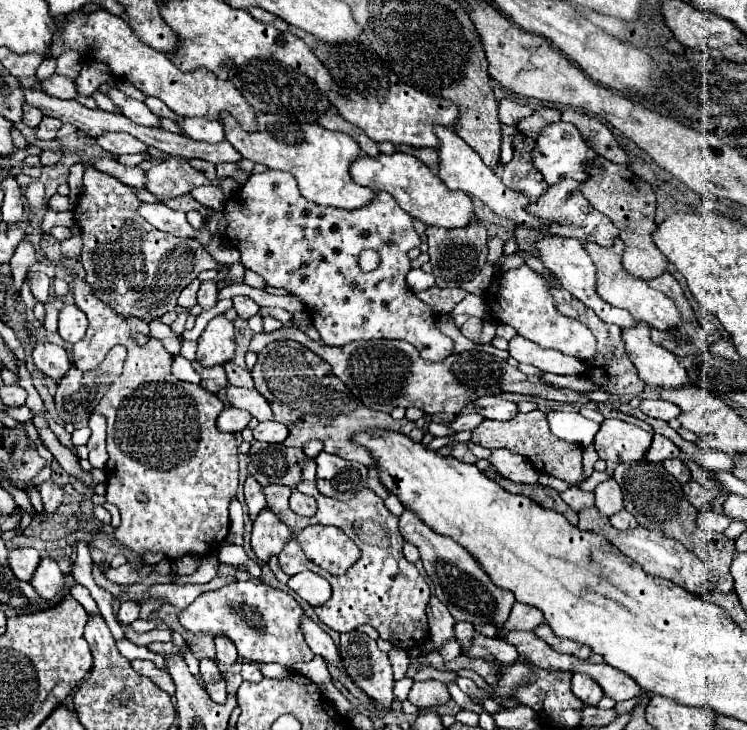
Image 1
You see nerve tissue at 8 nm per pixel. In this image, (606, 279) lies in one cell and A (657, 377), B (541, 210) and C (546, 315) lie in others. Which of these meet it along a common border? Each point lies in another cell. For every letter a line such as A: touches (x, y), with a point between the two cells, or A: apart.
A: touches (646, 324)
B: touches (601, 245)
C: apart

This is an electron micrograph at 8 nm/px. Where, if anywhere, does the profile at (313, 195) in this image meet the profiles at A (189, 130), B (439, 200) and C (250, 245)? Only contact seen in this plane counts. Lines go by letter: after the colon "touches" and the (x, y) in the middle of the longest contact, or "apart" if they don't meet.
A: touches (223, 129)
B: touches (353, 179)
C: touches (318, 203)

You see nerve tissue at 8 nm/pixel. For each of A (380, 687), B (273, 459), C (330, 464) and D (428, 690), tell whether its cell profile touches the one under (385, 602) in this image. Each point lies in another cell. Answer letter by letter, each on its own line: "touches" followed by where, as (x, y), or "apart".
A: touches (348, 631)
B: touches (301, 472)
C: touches (328, 495)
D: apart

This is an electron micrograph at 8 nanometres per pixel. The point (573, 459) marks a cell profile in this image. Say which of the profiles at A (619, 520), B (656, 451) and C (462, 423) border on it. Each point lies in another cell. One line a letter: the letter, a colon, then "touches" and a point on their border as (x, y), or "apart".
A: apart
B: apart
C: touches (479, 425)

